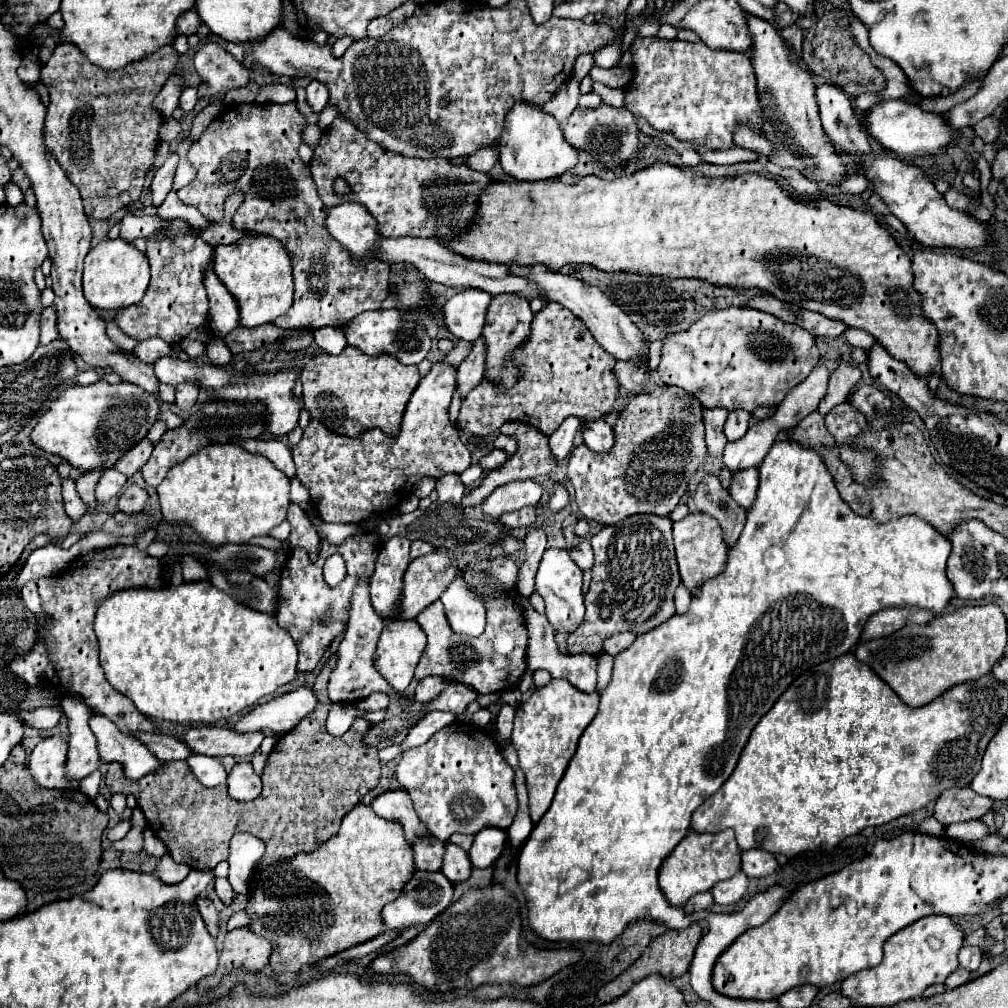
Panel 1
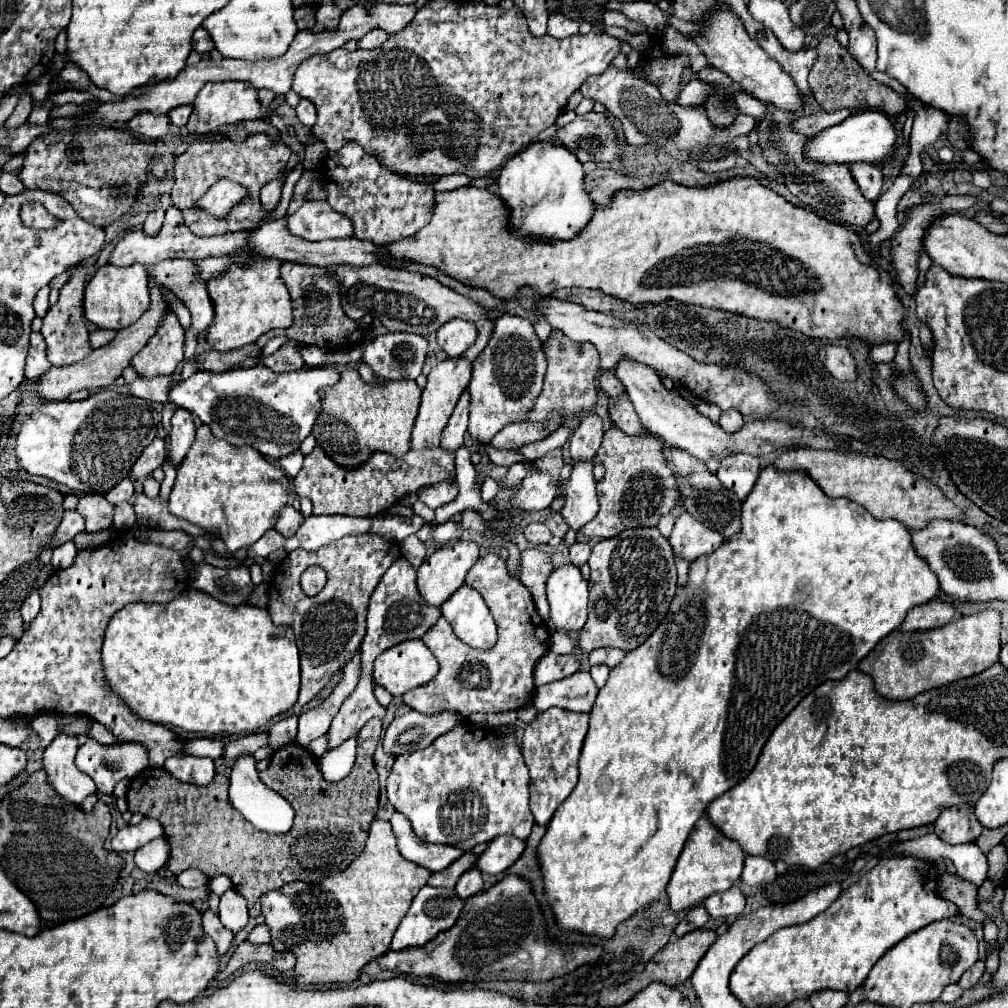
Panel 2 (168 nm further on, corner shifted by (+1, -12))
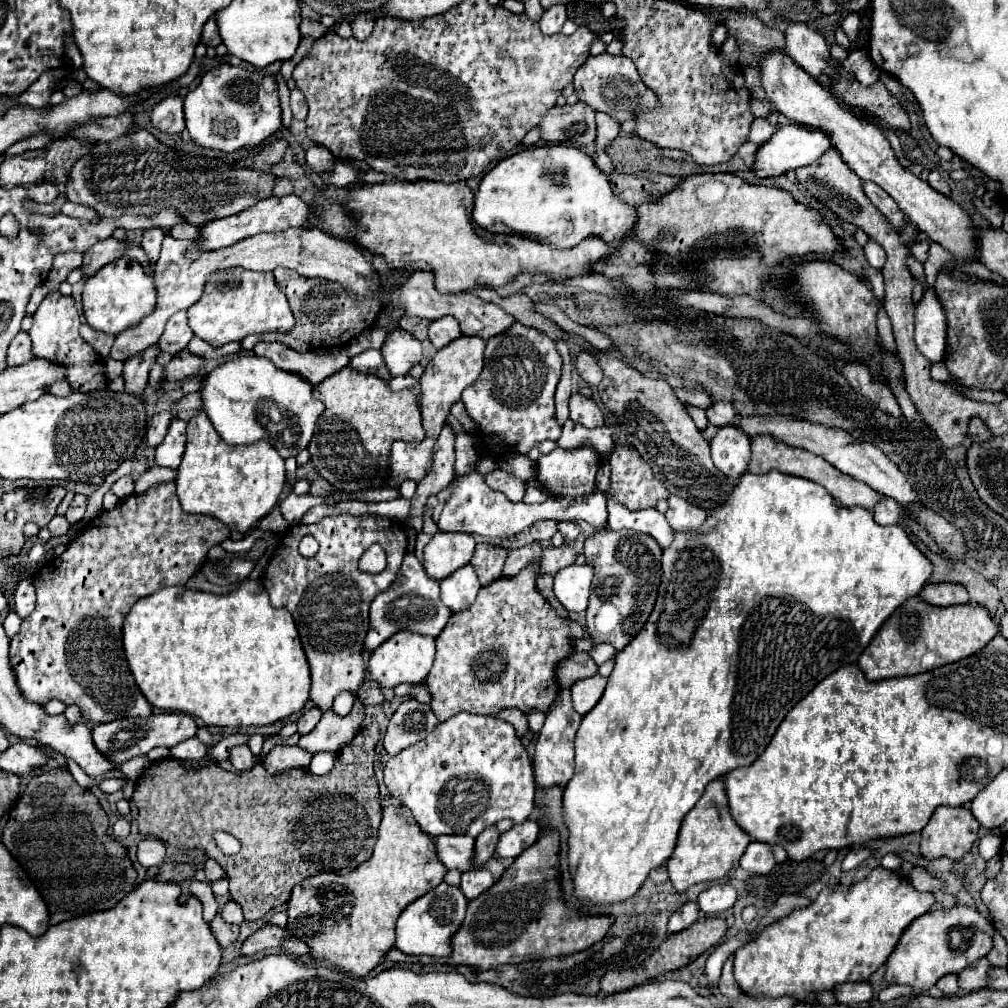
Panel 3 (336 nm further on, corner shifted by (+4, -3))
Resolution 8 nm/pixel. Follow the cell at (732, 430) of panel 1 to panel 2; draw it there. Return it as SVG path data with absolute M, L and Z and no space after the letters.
M736 409L724 411L720 415L720 427L726 429L728 433L736 433L738 429L742 429L742 425L744 425L744 419L742 419L742 415Z

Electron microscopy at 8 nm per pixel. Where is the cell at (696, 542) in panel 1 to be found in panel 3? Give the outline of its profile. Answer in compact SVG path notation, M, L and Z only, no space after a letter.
M669 496L667 502L669 502L669 510L665 512L665 518L673 530L699 528L707 518L707 512L703 508L697 508L679 496Z

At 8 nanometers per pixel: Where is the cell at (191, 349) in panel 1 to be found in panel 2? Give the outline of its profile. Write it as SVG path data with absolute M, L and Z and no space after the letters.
M170 259L162 261L158 265L148 267L148 275L152 275L158 283L166 285L176 293L176 297L190 309L192 313L192 331L186 331L186 347L184 347L184 361L192 360L196 355L198 333L206 333L214 321L214 303L210 301L210 295L206 291L206 281L198 277L198 265L196 261L186 261L186 259Z

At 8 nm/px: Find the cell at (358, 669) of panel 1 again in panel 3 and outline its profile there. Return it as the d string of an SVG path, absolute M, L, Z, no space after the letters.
M311 708L311 710L305 710L297 722L299 726L299 734L309 734L315 730L317 722L321 720L321 710L319 708Z

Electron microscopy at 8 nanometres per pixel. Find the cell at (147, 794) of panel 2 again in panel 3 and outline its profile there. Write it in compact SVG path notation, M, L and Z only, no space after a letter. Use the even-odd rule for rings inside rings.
M377 724L361 726L355 738L341 748L341 756L337 756L333 770L325 776L315 776L301 768L271 776L261 764L247 772L235 774L223 770L217 764L209 764L201 770L185 770L177 760L155 762L137 780L137 790L133 794L133 802L139 808L139 830L145 836L161 838L177 848L203 848L227 872L231 898L241 904L245 920L259 920L275 906L287 904L293 886L305 878L321 872L345 876L371 858L383 812L373 772L375 744L379 734L381 732ZM217 830L231 832L241 842L241 852L235 856L217 852L217 844L213 840Z

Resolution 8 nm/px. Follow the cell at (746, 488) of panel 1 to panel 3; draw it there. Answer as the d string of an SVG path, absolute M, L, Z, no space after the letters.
M737 424L719 428L711 440L711 458L715 468L725 476L741 478L749 462L749 436Z

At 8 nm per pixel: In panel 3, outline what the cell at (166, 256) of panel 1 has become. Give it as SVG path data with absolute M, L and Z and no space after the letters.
M157 346L147 348L141 356L133 356L125 362L123 380L125 380L125 392L133 396L143 396L143 390L149 384L149 368L155 364L155 354L159 352Z

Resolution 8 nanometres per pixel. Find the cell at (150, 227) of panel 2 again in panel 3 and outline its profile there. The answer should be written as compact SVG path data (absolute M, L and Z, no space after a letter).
M147 228L143 232L143 240L141 240L141 248L147 254L147 260L151 264L151 274L155 270L155 264L159 260L159 252L161 252L161 242L163 242L163 230L161 228Z

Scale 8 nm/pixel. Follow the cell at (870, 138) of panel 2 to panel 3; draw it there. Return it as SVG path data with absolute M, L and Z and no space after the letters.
M787 124L787 126L781 126L769 140L759 144L759 148L755 152L755 162L751 164L751 170L757 178L781 176L789 170L797 170L801 166L815 162L829 148L833 148L833 144L825 132L817 132L803 124Z

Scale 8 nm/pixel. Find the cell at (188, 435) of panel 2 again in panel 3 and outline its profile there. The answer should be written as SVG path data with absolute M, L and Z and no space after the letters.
M175 418L169 426L165 440L155 448L155 464L161 468L177 470L181 464L181 456L185 450L185 428L187 422Z

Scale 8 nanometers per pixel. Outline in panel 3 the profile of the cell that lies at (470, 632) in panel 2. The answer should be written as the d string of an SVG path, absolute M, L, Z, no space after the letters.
M467 564L441 580L441 602L453 612L465 610L475 602L479 588L481 584L475 576L475 570Z

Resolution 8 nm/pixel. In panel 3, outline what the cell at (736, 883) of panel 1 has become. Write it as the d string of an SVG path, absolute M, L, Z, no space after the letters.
M715 884L715 886L707 888L705 892L701 892L699 900L697 900L699 908L707 916L729 910L729 908L733 908L735 902L737 902L737 890L731 884Z

